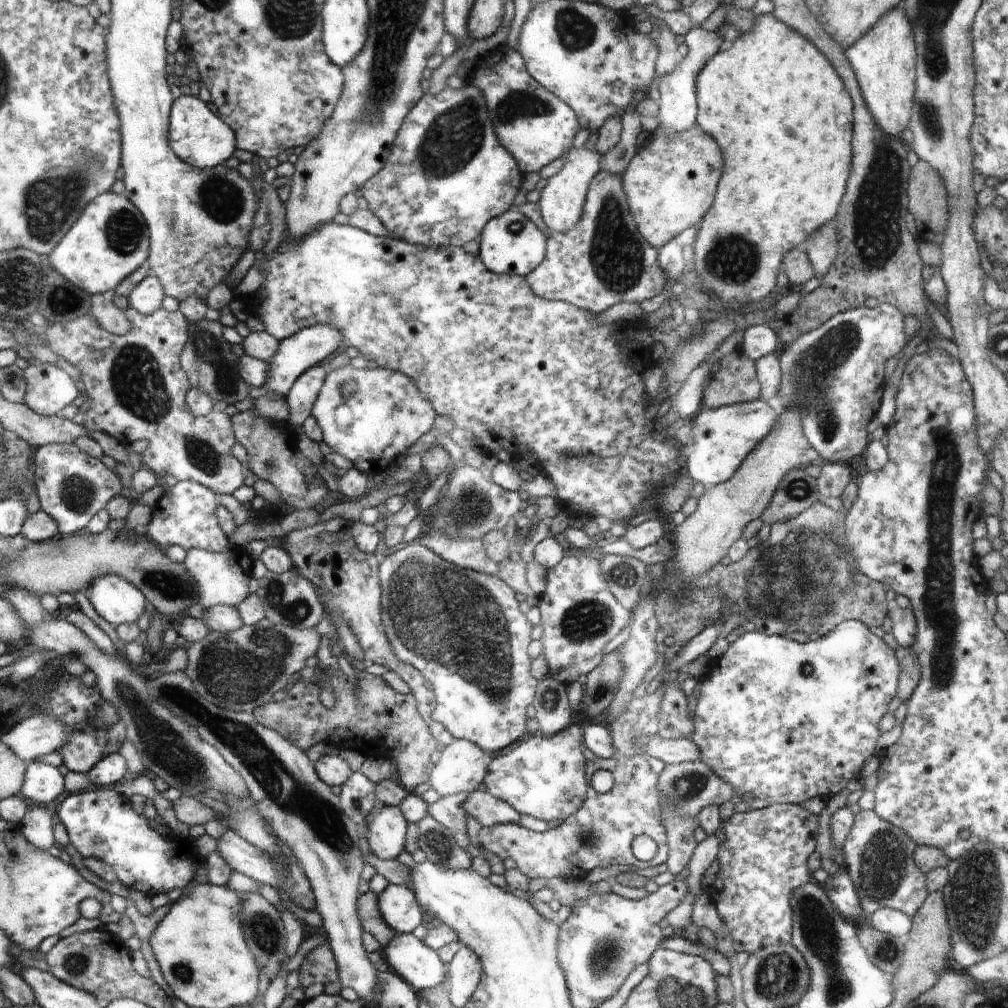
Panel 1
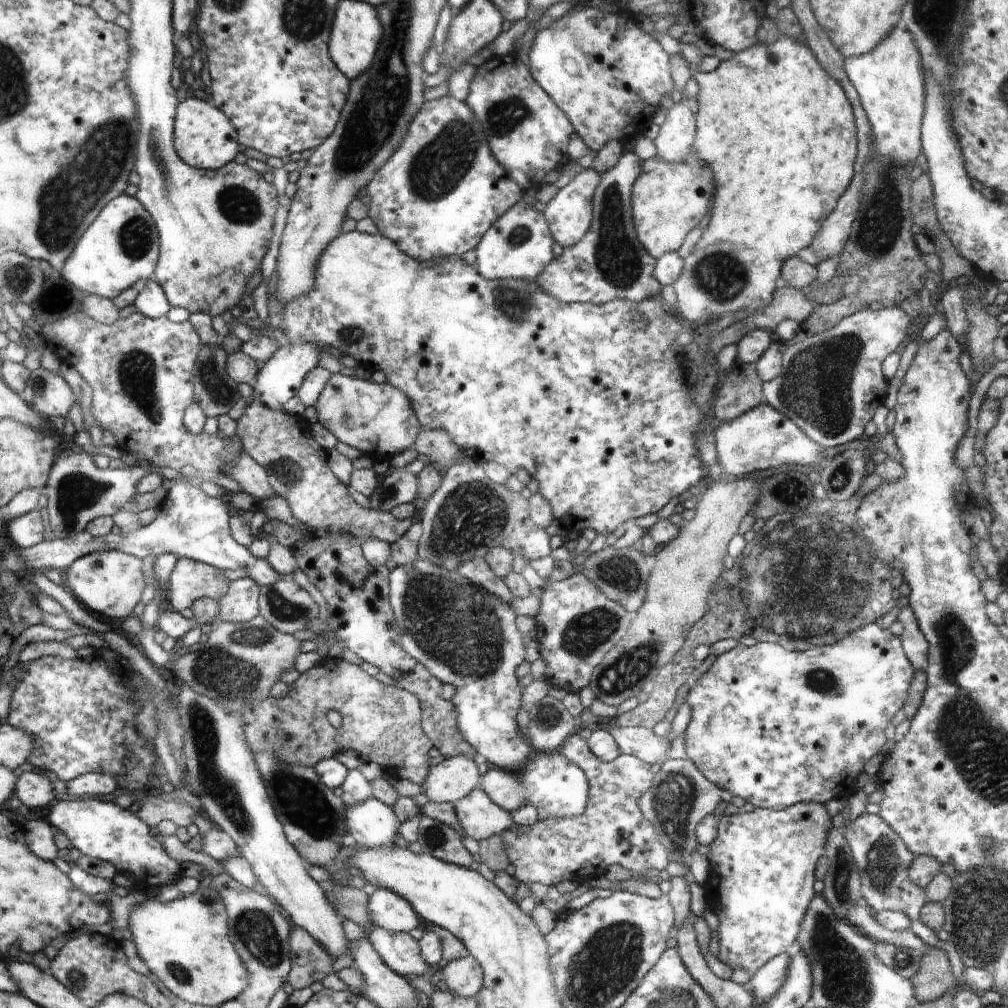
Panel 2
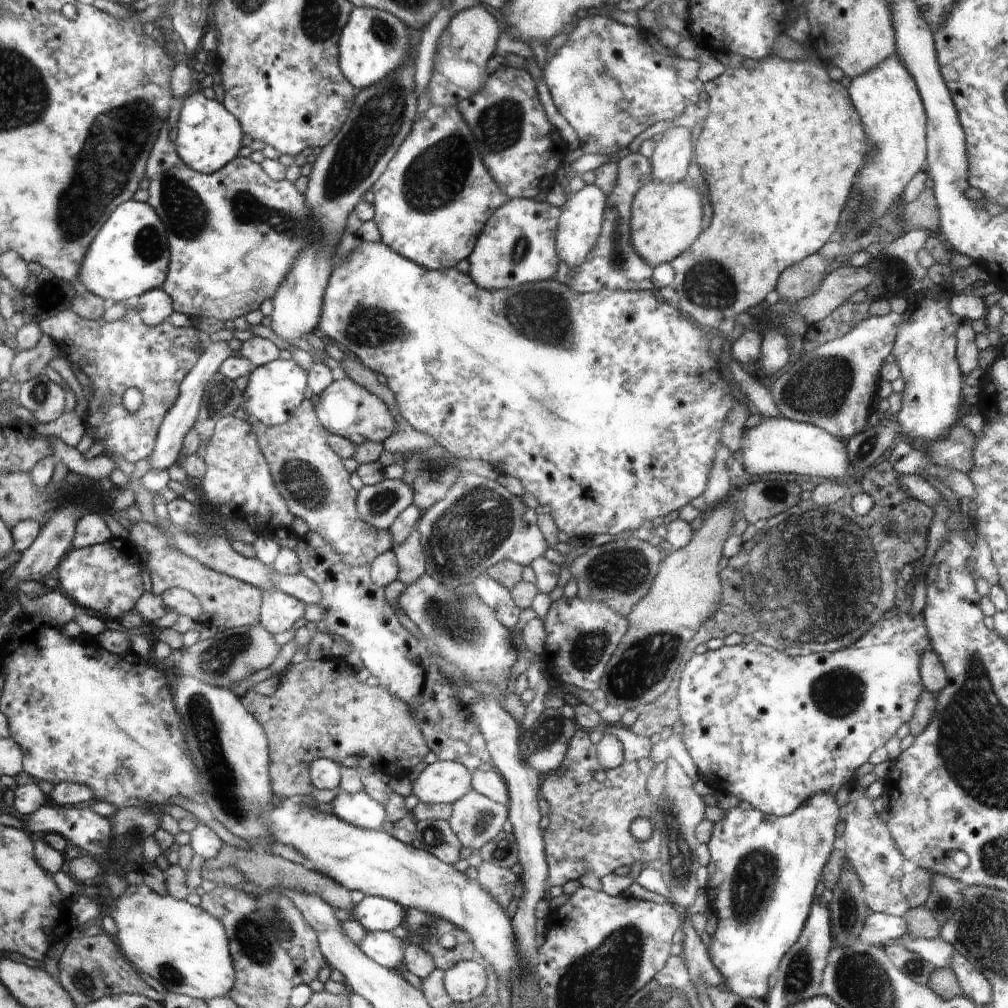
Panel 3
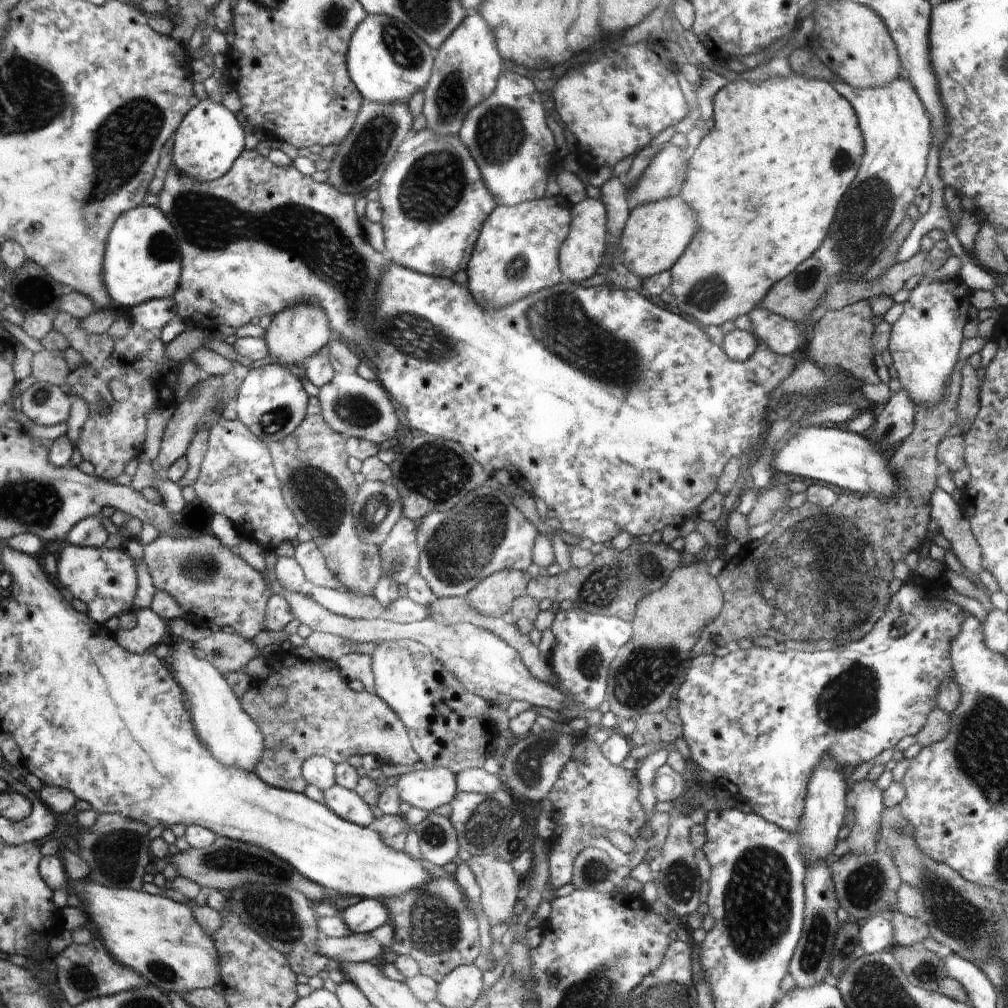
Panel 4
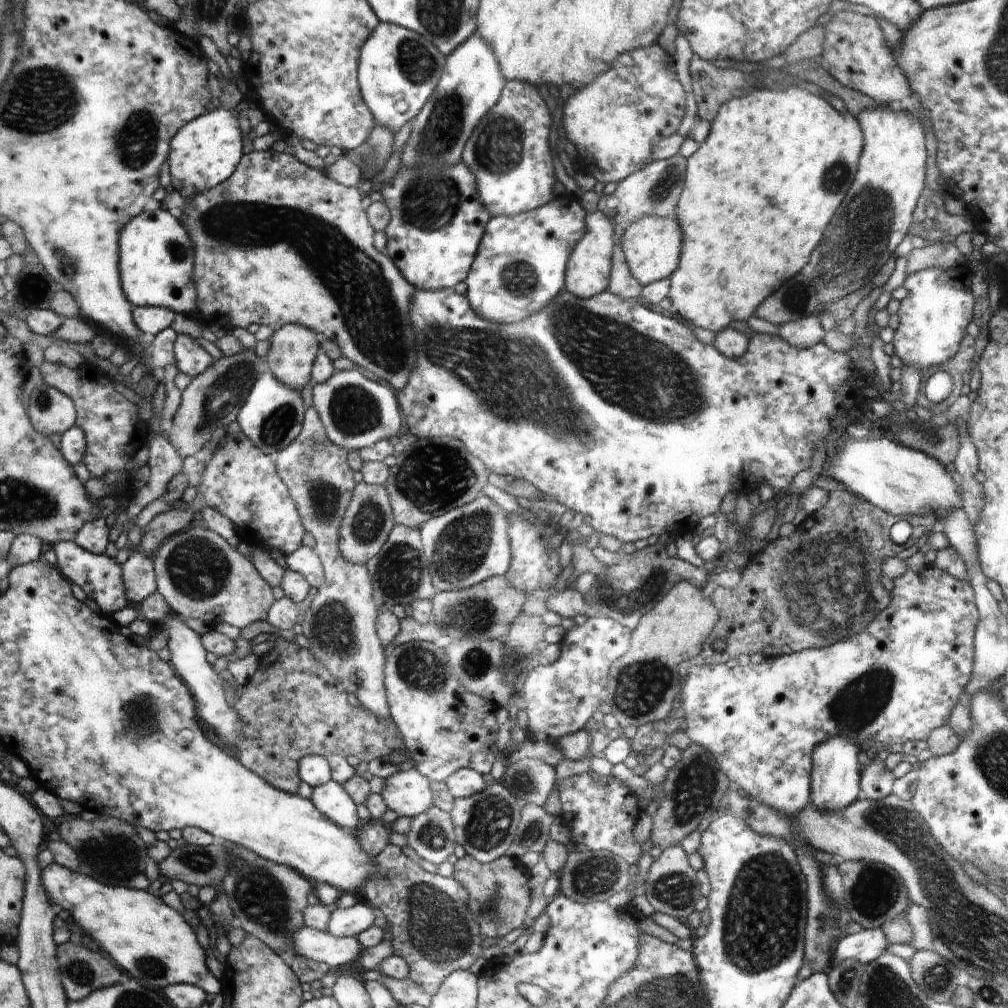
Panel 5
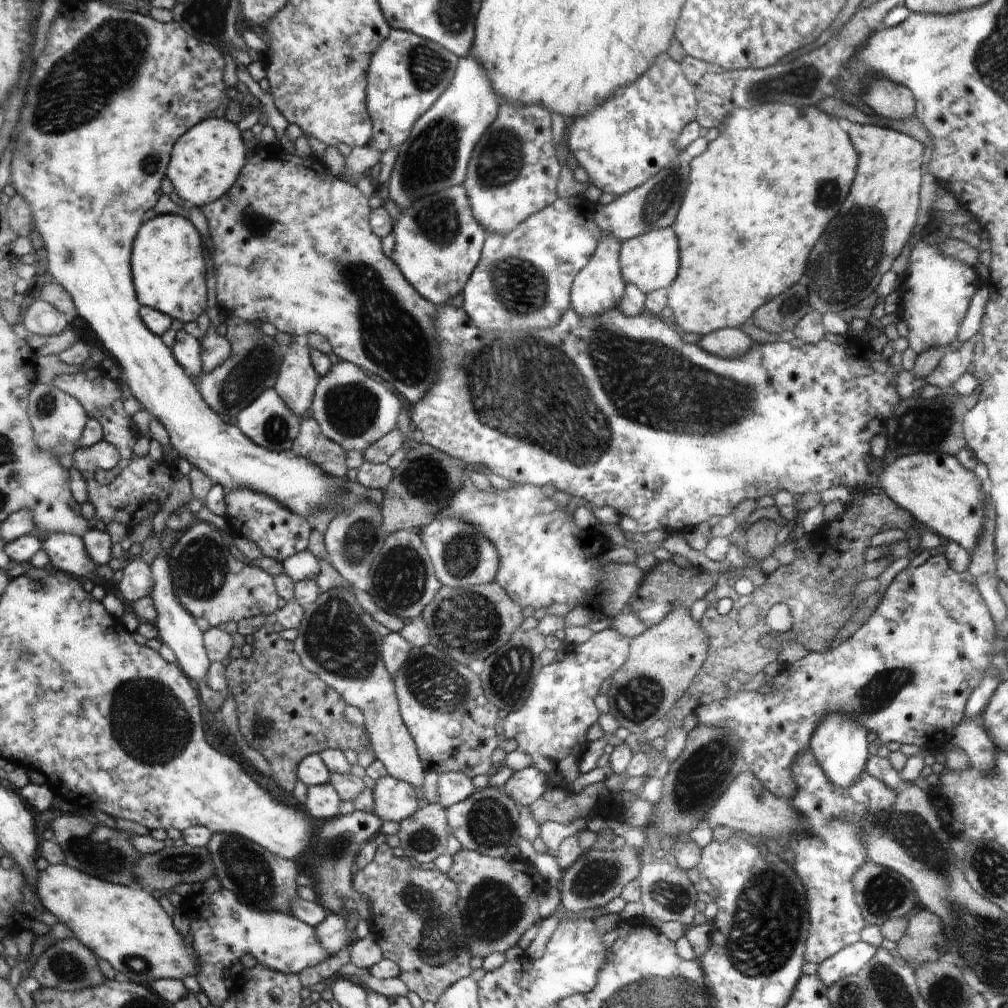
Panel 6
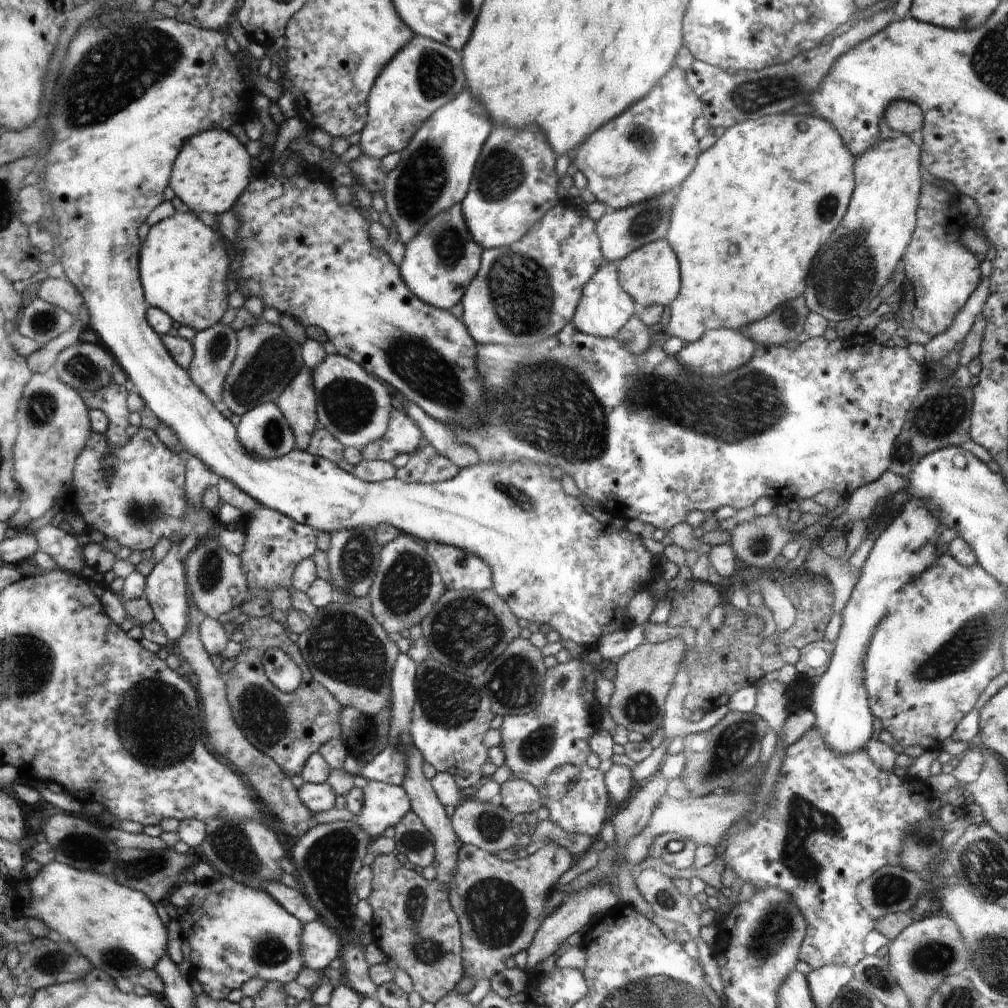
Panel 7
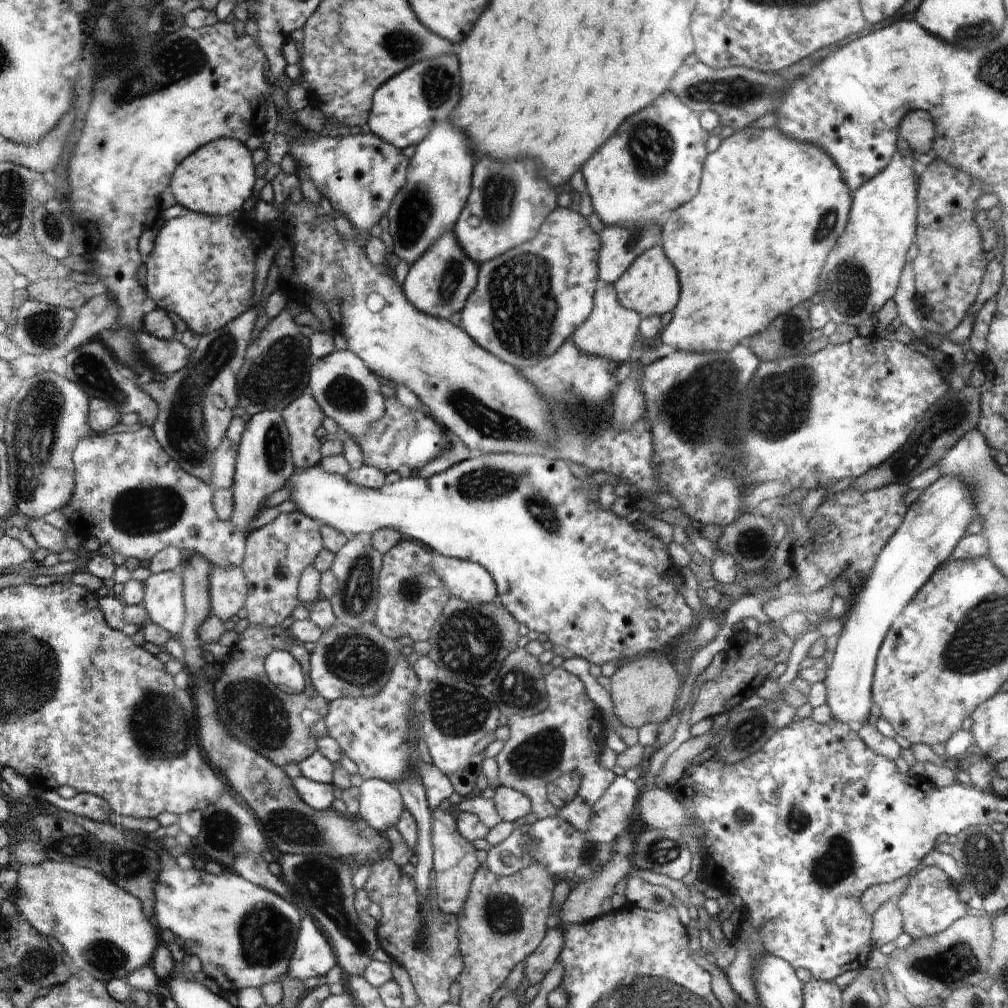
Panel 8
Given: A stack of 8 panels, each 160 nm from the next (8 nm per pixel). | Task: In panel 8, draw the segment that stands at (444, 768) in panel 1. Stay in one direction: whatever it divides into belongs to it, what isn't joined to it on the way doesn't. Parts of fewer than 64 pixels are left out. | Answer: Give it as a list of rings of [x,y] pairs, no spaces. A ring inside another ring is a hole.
[[[364,779],[359,791],[358,817],[382,833],[399,823],[406,805],[395,785],[380,779]]]

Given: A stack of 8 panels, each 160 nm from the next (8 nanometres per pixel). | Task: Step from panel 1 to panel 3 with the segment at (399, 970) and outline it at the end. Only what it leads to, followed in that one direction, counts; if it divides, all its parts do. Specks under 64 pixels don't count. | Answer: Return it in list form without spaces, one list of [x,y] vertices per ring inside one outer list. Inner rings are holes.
[[[372,931],[366,934],[359,948],[376,964],[397,970],[404,958],[406,945],[404,940],[396,938],[391,931]]]

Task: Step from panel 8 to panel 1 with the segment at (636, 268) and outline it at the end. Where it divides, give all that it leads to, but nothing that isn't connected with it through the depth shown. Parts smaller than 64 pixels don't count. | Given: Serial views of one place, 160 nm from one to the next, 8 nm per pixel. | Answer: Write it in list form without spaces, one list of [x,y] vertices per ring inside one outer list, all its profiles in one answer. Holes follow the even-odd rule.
[[[660,126],[650,133],[648,141],[639,143],[638,152],[632,158],[626,171],[620,176],[622,188],[626,194],[628,208],[632,214],[639,234],[654,249],[678,236],[691,227],[696,227],[702,221],[704,214],[712,207],[714,194],[719,179],[724,172],[724,156],[720,146],[708,134],[704,134],[698,126],[692,126],[684,132],[662,130]]]

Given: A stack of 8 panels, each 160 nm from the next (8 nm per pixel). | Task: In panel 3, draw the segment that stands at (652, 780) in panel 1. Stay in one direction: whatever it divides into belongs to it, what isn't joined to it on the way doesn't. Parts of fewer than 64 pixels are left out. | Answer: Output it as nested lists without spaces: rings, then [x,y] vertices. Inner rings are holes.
[[[579,726],[574,737],[568,744],[566,756],[560,766],[560,774],[548,774],[542,786],[540,786],[540,797],[550,803],[548,814],[550,824],[544,830],[544,852],[548,862],[548,884],[549,887],[562,886],[567,883],[575,883],[582,876],[596,876],[601,880],[606,874],[612,873],[620,866],[633,866],[650,864],[659,858],[661,836],[658,831],[652,832],[648,840],[636,840],[632,836],[632,824],[636,818],[650,815],[652,809],[652,798],[648,793],[648,778],[652,776],[656,763],[651,759],[641,759],[633,762],[624,760],[617,768],[606,769],[606,780],[597,782],[592,777],[595,769],[602,769],[596,756],[595,744],[592,744],[589,733]]]

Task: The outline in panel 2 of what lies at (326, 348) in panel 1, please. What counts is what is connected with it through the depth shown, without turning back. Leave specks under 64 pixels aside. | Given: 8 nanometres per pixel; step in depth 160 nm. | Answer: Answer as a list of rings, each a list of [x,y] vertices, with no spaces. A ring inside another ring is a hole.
[[[313,343],[278,347],[275,353],[261,366],[256,382],[252,384],[253,398],[266,405],[269,409],[284,410],[284,404],[290,398],[299,394],[299,388],[302,386],[306,376],[315,367],[318,367],[321,352],[322,346]]]

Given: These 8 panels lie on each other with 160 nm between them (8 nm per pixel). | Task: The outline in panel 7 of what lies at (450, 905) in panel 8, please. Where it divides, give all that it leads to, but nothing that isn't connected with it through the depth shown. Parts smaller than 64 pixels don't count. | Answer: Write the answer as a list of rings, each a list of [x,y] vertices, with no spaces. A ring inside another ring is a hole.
[[[412,748],[412,752],[408,754],[408,772],[406,772],[403,789],[410,794],[411,812],[414,812],[420,820],[424,822],[424,826],[432,832],[436,858],[433,866],[437,871],[435,880],[438,880],[440,884],[446,884],[450,892],[452,876],[455,875],[456,868],[459,865],[459,851],[464,845],[463,842],[456,837],[451,819],[448,818],[445,807],[442,802],[439,801],[438,794],[435,792],[431,780],[428,780],[422,772],[423,762],[422,754],[416,748]]]

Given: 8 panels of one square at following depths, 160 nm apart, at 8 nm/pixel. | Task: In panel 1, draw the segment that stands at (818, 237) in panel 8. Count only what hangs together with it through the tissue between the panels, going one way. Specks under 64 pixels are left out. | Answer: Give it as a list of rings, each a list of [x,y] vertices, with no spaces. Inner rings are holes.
[[[772,13],[754,16],[754,25],[750,32],[742,32],[734,42],[725,44],[705,66],[696,78],[697,118],[696,125],[704,134],[720,146],[724,156],[724,172],[719,179],[712,207],[698,225],[698,234],[694,242],[694,259],[689,263],[689,269],[696,272],[699,283],[695,288],[706,292],[712,301],[725,306],[736,301],[740,304],[758,302],[766,299],[777,285],[780,265],[783,257],[795,247],[805,243],[812,232],[822,228],[824,224],[833,221],[838,213],[842,196],[846,192],[846,184],[850,175],[852,163],[852,126],[853,103],[844,86],[844,82],[832,67],[832,64],[814,47],[812,42],[802,37],[800,32],[789,28],[784,22],[779,22]]]

